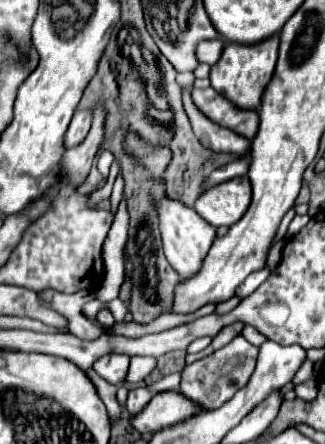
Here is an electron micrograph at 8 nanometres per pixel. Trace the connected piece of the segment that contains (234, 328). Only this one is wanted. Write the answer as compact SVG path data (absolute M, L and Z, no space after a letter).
M237 322L237 324L231 324L231 326L227 326L227 328L223 328L215 338L213 338L213 342L203 350L203 352L199 352L199 354L189 354L187 356L187 364L191 364L191 362L195 362L195 360L199 360L199 358L205 358L205 356L209 356L209 354L213 354L215 350L219 350L219 348L223 348L225 344L229 344L235 336L239 336L241 334L241 330L245 327L245 324L242 322Z

